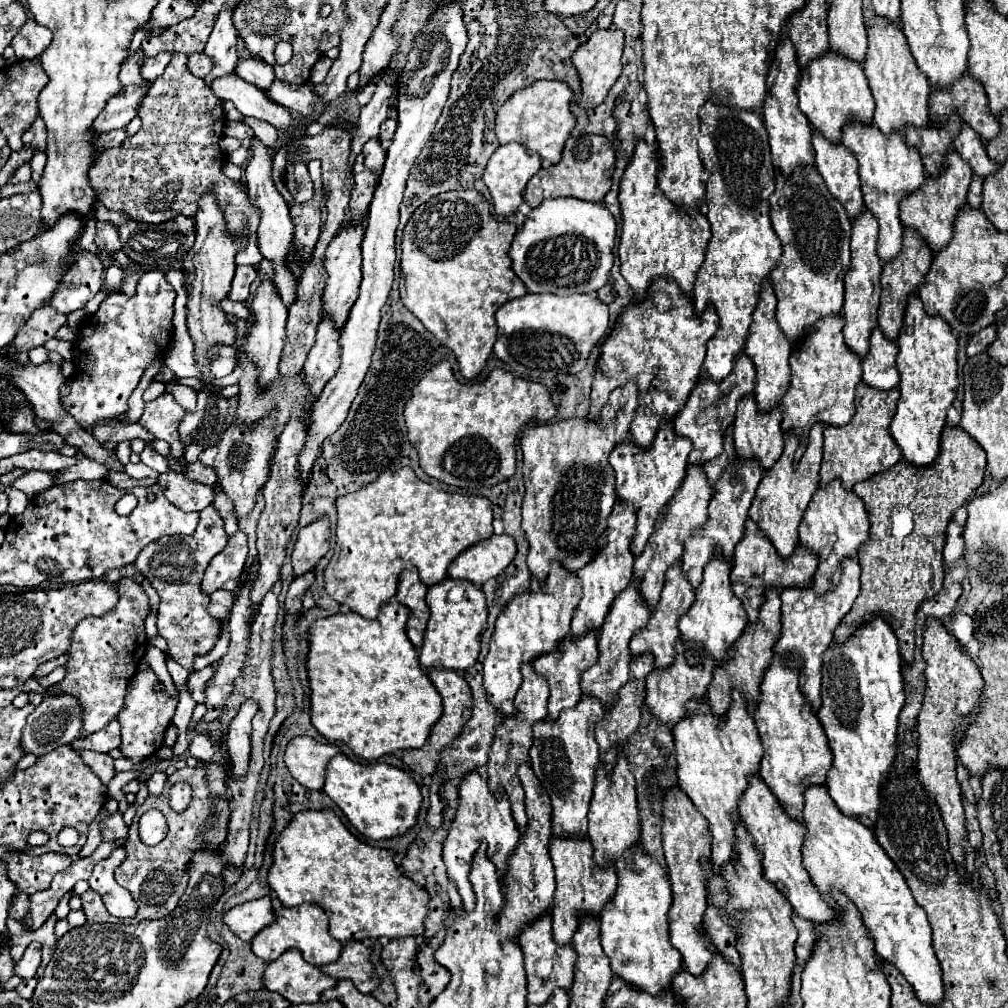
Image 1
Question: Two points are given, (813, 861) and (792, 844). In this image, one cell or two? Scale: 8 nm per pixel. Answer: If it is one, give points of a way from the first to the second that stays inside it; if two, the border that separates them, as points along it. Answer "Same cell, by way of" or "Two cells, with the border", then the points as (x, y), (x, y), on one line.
Two cells, with the border (804, 824), (807, 833), (804, 839), (804, 846), (802, 847), (803, 864), (817, 889)

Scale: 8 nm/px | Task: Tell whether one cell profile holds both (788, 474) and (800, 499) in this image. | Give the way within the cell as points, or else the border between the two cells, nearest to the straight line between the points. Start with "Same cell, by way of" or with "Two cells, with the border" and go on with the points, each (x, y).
Same cell, by way of (794, 480)

